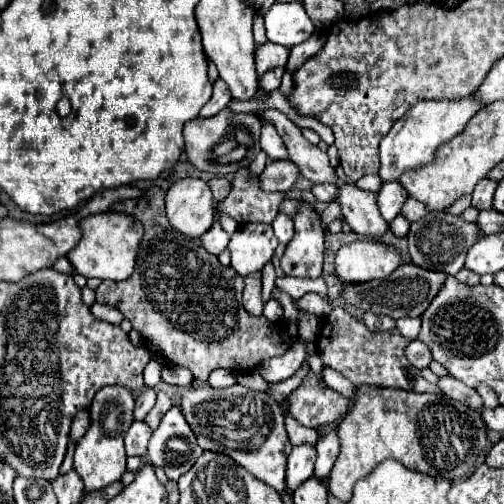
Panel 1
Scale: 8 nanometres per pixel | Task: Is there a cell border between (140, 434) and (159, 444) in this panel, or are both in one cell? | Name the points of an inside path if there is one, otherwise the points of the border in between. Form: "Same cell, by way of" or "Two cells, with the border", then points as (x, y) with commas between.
Two cells, with the border (145, 459), (147, 456), (148, 443), (152, 438), (153, 430)

